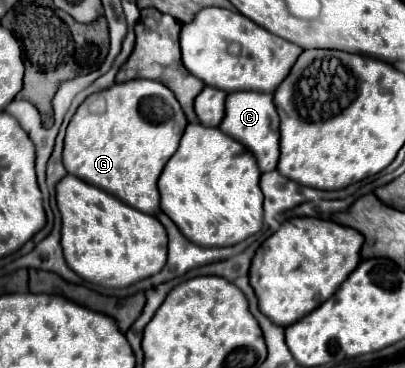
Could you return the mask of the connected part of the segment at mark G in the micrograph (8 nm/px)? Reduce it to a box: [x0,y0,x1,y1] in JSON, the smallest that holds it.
[63,80,187,214]

